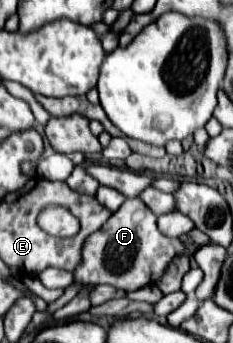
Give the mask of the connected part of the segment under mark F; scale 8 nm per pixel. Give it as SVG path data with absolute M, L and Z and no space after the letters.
M140 198L126 200L112 218L84 242L80 266L74 270L74 280L84 284L110 284L118 290L140 290L164 274L172 258L186 254L180 240L164 238L156 226L156 214Z

